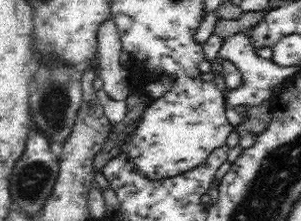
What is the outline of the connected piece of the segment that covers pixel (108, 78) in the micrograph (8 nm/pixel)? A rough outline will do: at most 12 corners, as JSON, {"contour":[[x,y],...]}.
{"contour":[[109,18],[98,29],[95,61],[103,91],[115,101],[129,97],[121,67],[121,40]]}

